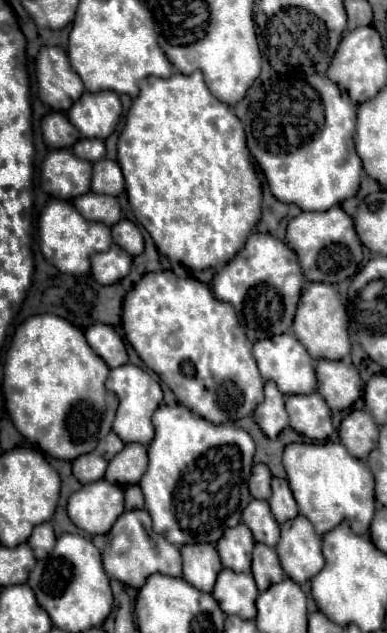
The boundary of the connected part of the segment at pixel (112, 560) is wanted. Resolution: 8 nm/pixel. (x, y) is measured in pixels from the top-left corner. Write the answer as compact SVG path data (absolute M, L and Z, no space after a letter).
M144 509L124 511L116 519L116 523L108 535L110 535L110 539L108 539L106 549L102 551L102 559L104 559L104 569L110 577L114 577L126 585L132 585L136 589L140 589L144 585L146 577L152 573L182 577L180 549L152 531L152 519Z

